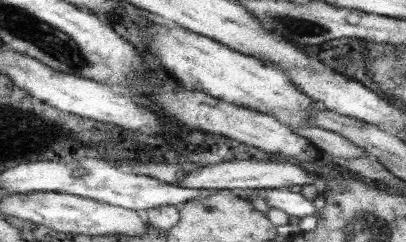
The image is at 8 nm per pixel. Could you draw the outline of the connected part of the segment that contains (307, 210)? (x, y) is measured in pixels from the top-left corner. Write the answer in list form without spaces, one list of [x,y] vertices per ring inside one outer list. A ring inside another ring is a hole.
[[[246,188],[232,190],[240,198],[251,200],[253,195],[262,197],[269,207],[278,208],[290,216],[304,218],[304,216],[314,216],[318,210],[314,201],[308,200],[301,193],[286,189],[276,188]]]

